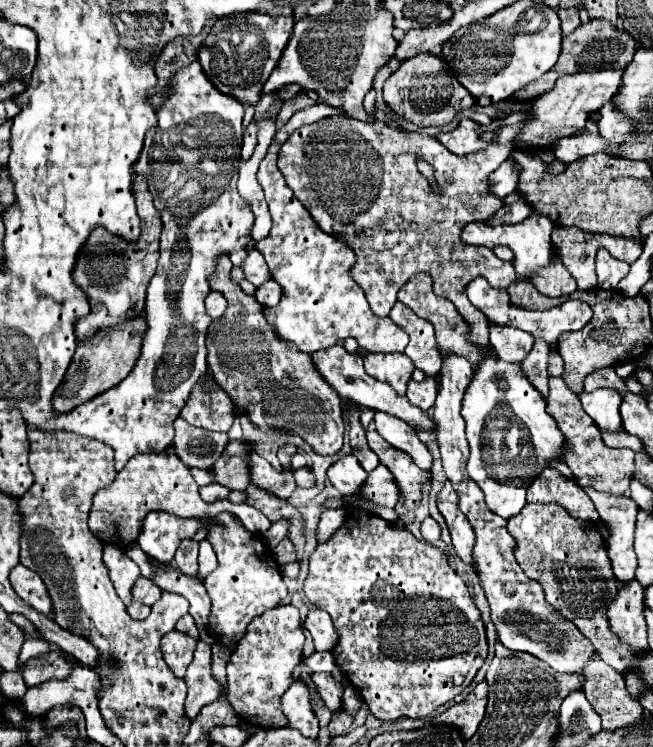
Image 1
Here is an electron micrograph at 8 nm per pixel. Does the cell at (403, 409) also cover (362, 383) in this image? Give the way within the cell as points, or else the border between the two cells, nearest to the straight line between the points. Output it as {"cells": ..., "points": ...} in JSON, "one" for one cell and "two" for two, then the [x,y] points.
{"cells":"one","points":[[381,402]]}

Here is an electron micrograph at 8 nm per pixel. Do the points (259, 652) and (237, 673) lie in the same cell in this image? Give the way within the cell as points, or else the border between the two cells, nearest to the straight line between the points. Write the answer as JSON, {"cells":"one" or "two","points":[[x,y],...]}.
{"cells":"one","points":[[255,669]]}

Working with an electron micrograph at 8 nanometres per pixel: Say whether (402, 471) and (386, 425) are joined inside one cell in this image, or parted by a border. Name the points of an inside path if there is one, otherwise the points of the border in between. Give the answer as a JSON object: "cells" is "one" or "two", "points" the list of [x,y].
{"cells":"two","points":[[376,430],[388,444],[391,444],[391,447],[407,452],[420,468],[431,470]]}

